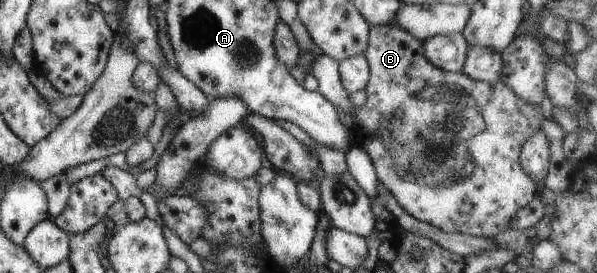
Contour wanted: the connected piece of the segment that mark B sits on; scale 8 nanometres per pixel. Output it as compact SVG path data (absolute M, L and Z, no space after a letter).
M395 25L372 27L363 56L369 65L369 80L365 85L366 100L362 106L354 107L351 114L353 123L348 128L350 144L362 149L376 172L377 182L396 200L397 206L415 220L438 228L445 234L460 234L476 237L493 237L509 229L514 214L521 210L537 193L535 184L522 171L519 164L519 151L525 139L539 128L541 115L539 106L526 105L506 89L499 80L494 83L471 80L463 73L450 73L435 68L423 54L423 42Z

